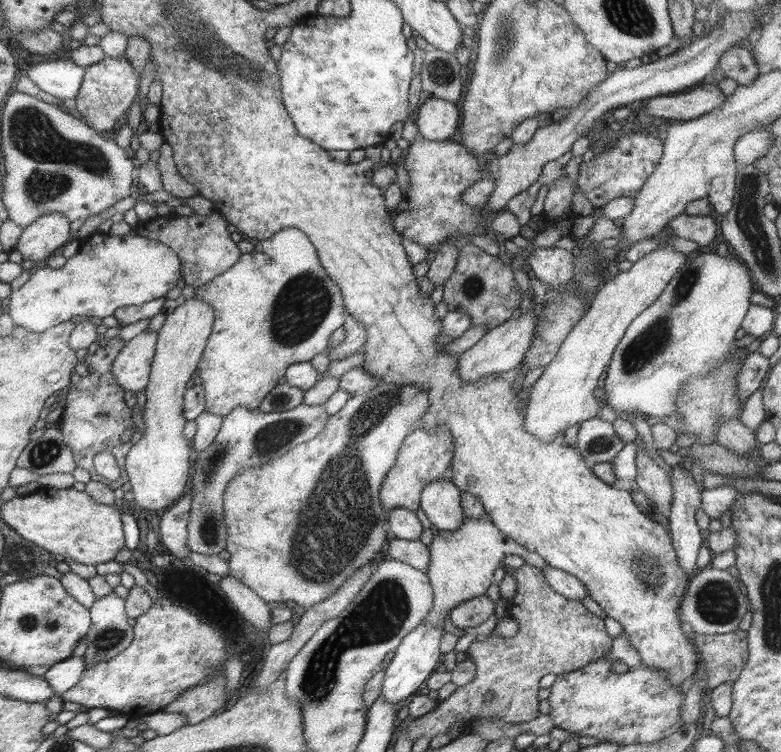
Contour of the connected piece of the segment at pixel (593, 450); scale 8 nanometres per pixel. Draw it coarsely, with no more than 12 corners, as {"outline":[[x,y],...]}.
{"outline":[[599,417],[579,425],[574,447],[590,467],[627,444]]}

